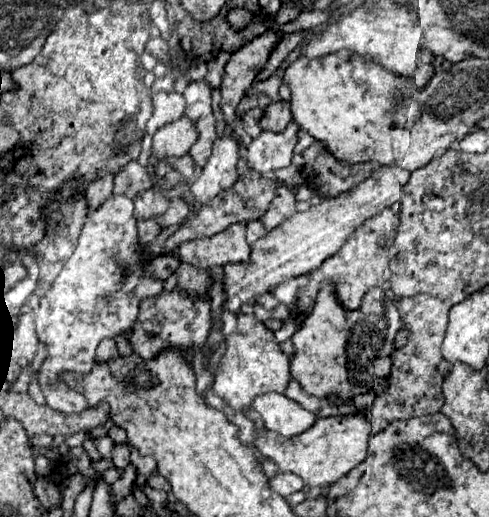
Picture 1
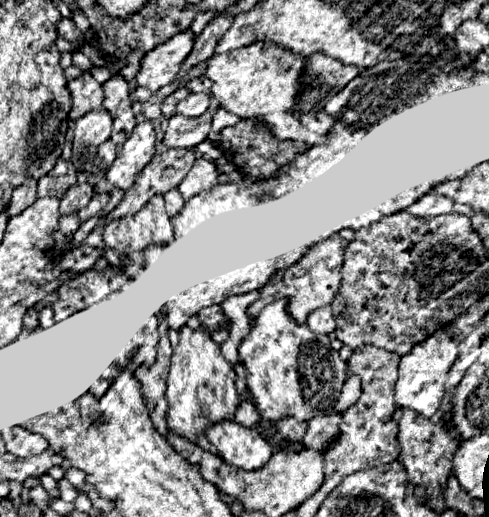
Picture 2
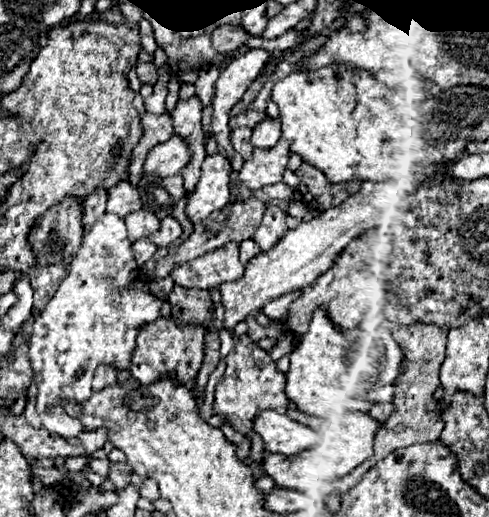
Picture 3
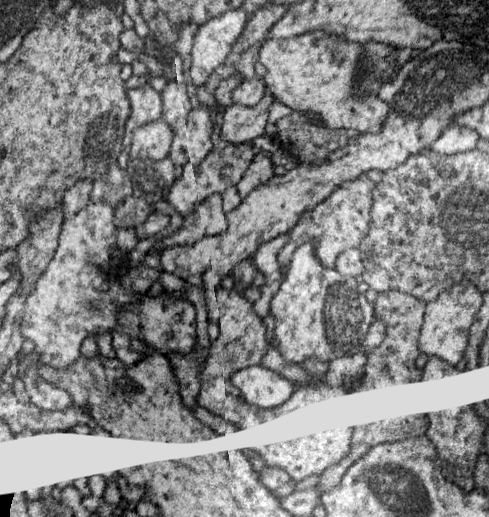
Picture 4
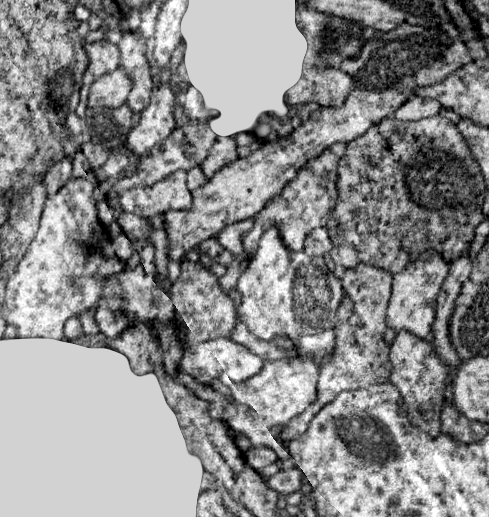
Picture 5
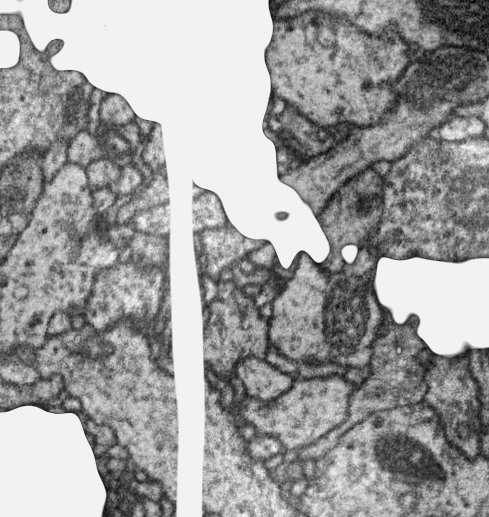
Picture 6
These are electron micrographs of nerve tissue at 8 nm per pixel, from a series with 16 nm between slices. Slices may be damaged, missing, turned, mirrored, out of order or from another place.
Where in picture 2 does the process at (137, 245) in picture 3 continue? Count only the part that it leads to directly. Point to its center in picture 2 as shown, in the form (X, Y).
(69, 224)

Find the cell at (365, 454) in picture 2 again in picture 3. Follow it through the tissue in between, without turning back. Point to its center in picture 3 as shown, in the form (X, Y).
(417, 419)

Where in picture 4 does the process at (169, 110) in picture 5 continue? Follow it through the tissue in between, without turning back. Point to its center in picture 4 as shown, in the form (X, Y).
(194, 144)

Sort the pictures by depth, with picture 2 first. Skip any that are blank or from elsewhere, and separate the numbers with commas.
2, 4, 5, 1, 6, 3

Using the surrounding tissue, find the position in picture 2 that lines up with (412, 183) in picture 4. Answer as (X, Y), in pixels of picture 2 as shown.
(386, 240)

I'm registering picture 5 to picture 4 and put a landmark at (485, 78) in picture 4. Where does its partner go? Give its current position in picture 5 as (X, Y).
(448, 57)

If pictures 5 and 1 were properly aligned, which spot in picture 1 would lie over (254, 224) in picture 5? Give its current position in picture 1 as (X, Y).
(311, 279)

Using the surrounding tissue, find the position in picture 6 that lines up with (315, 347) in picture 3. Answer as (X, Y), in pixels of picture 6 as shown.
(298, 293)

